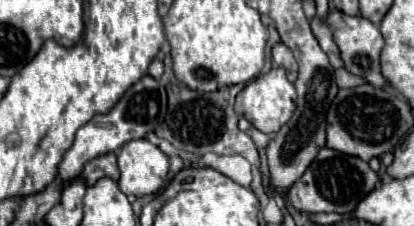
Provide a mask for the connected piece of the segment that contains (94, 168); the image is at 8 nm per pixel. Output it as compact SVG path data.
M107 153L107 155L101 155L101 157L91 159L83 167L81 175L77 175L77 179L83 179L87 185L93 185L97 179L103 179L103 177L109 177L113 181L119 179L119 169L117 169L115 153Z

